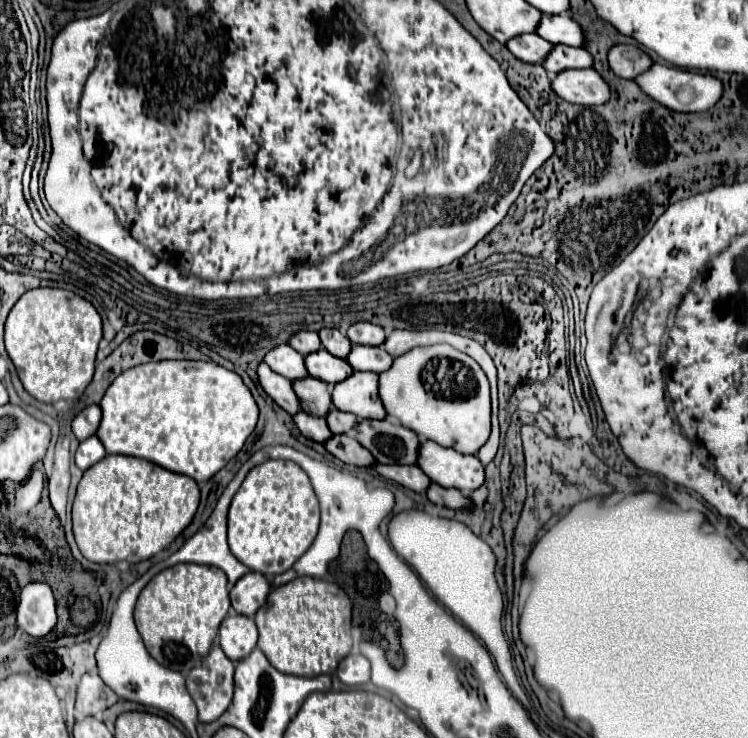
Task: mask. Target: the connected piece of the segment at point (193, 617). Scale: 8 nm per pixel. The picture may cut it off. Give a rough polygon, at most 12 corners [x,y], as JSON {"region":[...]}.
{"region":[[177,564],[141,590],[153,660],[187,676],[227,610],[223,570]]}

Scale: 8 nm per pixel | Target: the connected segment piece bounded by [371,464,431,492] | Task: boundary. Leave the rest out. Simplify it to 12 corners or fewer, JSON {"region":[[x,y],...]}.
{"region":[[373,464],[375,472],[413,492],[431,480],[419,466]]}

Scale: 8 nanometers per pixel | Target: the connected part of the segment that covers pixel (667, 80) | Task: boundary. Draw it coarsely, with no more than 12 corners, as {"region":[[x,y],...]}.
{"region":[[653,64],[633,80],[675,112],[703,112],[721,98],[711,74]]}

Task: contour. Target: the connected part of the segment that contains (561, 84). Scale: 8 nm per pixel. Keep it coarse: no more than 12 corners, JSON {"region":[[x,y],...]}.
{"region":[[593,68],[559,72],[551,90],[571,104],[609,100]]}

